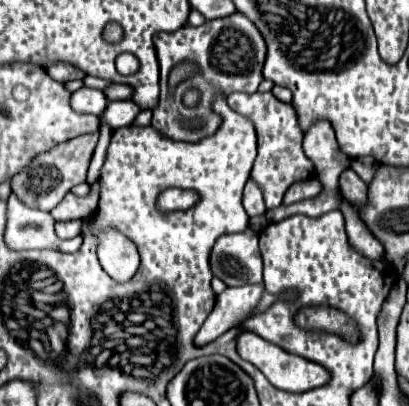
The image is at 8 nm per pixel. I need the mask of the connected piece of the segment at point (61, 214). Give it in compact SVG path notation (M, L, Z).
M93 184L91 186L91 194L87 198L79 198L75 194L67 194L63 202L59 202L53 210L51 216L55 220L77 220L77 218L85 218L87 214L91 214L97 208L97 200L99 200L99 186Z

